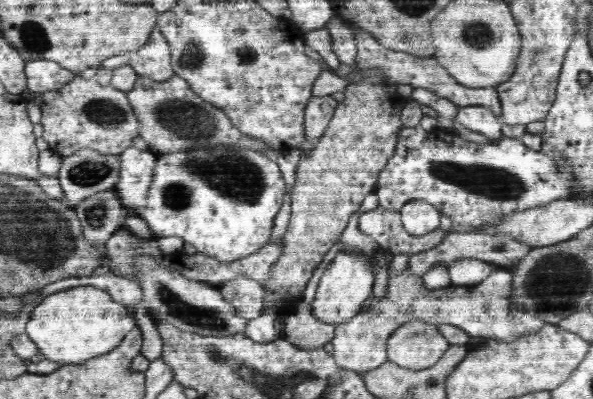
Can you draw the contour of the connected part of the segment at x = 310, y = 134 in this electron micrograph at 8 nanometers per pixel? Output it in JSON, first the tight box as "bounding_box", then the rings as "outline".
{"bounding_box":[299,95,337,154],"outline":[[[332,95],[311,97],[308,100],[309,103],[305,107],[304,115],[305,141],[299,147],[301,154],[310,150],[312,145],[317,142],[317,139],[321,137],[322,131],[329,125],[329,121],[337,107],[337,101]]]}

